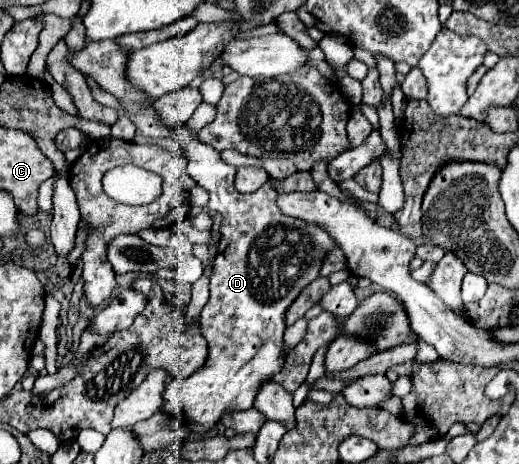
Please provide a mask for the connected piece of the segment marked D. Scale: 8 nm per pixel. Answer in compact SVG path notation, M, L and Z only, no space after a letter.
M86 39L84 51L78 55L70 53L70 63L84 75L94 77L104 91L112 93L128 109L128 119L144 137L168 137L184 149L190 161L186 173L210 193L208 207L222 215L222 239L210 277L210 299L200 315L202 333L210 349L208 359L194 375L180 381L176 393L170 393L166 385L162 405L172 421L186 419L192 433L206 433L220 421L224 411L250 409L260 387L282 371L286 361L286 311L302 289L320 275L322 261L338 245L324 227L284 215L276 207L276 191L268 183L254 193L238 193L234 187L236 167L222 163L220 153L202 143L186 125L166 127L154 109L154 101L148 103L144 91L132 87L128 81L128 59L130 53L116 41L92 43Z

